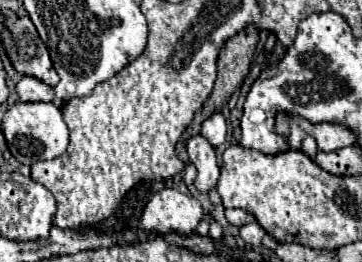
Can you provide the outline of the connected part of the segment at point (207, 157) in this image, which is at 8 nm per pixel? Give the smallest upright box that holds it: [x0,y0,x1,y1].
[187,134,219,194]

